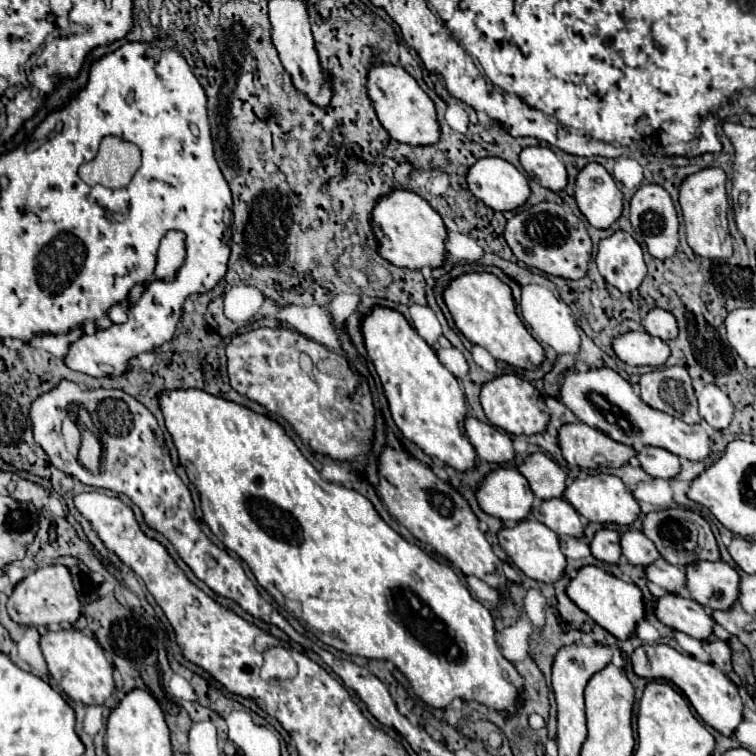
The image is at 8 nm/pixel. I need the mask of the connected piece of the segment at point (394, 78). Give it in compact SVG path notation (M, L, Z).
M374 65L368 71L368 97L374 105L378 121L382 127L400 143L408 145L432 145L440 137L440 127L436 121L436 109L430 97L420 89L416 79L396 65Z

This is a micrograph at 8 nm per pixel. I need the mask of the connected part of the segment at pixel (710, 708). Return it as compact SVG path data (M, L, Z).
M668 645L638 647L632 655L632 665L634 665L634 673L640 677L648 677L648 679L662 677L662 679L668 679L674 685L678 685L706 725L714 727L718 733L722 733L726 737L734 735L734 731L740 725L742 715L744 715L744 703L738 693L738 687L732 681L728 681L728 677L720 669L716 669L710 663L702 663L686 653L680 653Z

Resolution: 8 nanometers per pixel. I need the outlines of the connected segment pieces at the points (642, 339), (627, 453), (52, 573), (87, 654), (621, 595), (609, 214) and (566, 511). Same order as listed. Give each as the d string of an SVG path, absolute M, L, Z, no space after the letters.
M628 331L612 339L612 349L626 365L650 365L660 367L666 363L670 349L660 337L648 335L646 331Z
M584 423L564 425L560 429L558 441L568 465L578 465L580 469L622 467L636 455L632 447L616 443L602 431Z
M40 567L30 573L22 583L18 583L8 597L8 615L14 623L22 627L52 627L60 623L74 625L80 617L80 601L76 597L76 589L72 585L72 577L68 567Z
M70 627L66 631L46 631L40 639L44 659L50 675L60 683L60 689L72 699L84 705L102 705L114 691L112 665L108 663L100 645L86 633Z
M588 565L578 571L578 577L568 585L568 597L588 613L598 625L610 631L618 639L630 639L634 635L636 625L644 619L644 597L636 585L630 585L612 573L606 573L594 565Z
M588 163L578 173L574 197L582 215L596 229L608 229L622 213L622 191L598 163Z
M550 499L542 501L532 509L532 515L542 521L546 527L566 537L582 537L584 525L580 521L578 511L566 499Z

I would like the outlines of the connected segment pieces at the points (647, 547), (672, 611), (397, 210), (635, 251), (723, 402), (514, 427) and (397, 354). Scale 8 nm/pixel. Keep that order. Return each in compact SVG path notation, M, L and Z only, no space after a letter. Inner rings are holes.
M626 531L622 533L622 555L634 567L648 567L654 563L660 553L656 551L654 543L642 531Z
M666 595L656 599L656 617L674 631L682 631L698 641L712 637L714 619L706 615L702 605L680 595Z
M392 191L390 195L384 195L378 199L374 211L372 211L372 229L378 237L378 253L390 261L396 267L404 269L422 269L422 267L442 267L444 265L444 253L446 253L446 225L442 217L412 191Z
M616 231L612 237L600 241L596 265L606 283L622 293L638 289L646 277L642 247L626 231Z
M706 385L698 395L698 413L710 427L722 431L732 421L734 405L716 385Z
M514 373L500 375L500 377L484 383L482 393L480 393L480 403L482 403L482 409L484 409L486 417L488 417L488 421L494 427L504 429L510 435L544 433L544 429L546 429L546 425L550 421L544 397L528 381L516 377Z
M374 307L362 323L362 333L390 403L392 419L402 435L452 469L460 473L472 471L476 467L476 451L464 429L468 409L460 381L438 361L432 347L410 327L404 315L392 309Z

